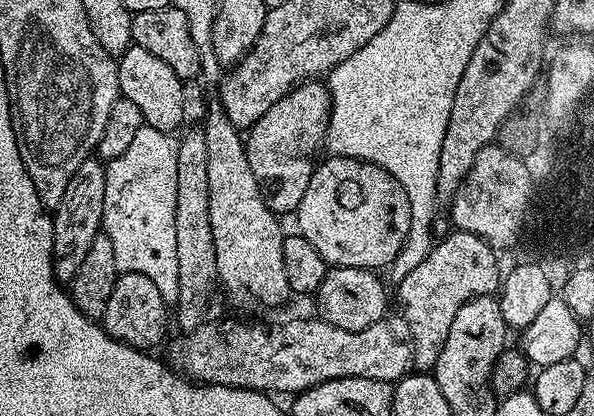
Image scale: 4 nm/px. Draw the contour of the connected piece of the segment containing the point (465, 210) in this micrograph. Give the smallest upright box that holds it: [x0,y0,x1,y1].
[450,149,532,249]

